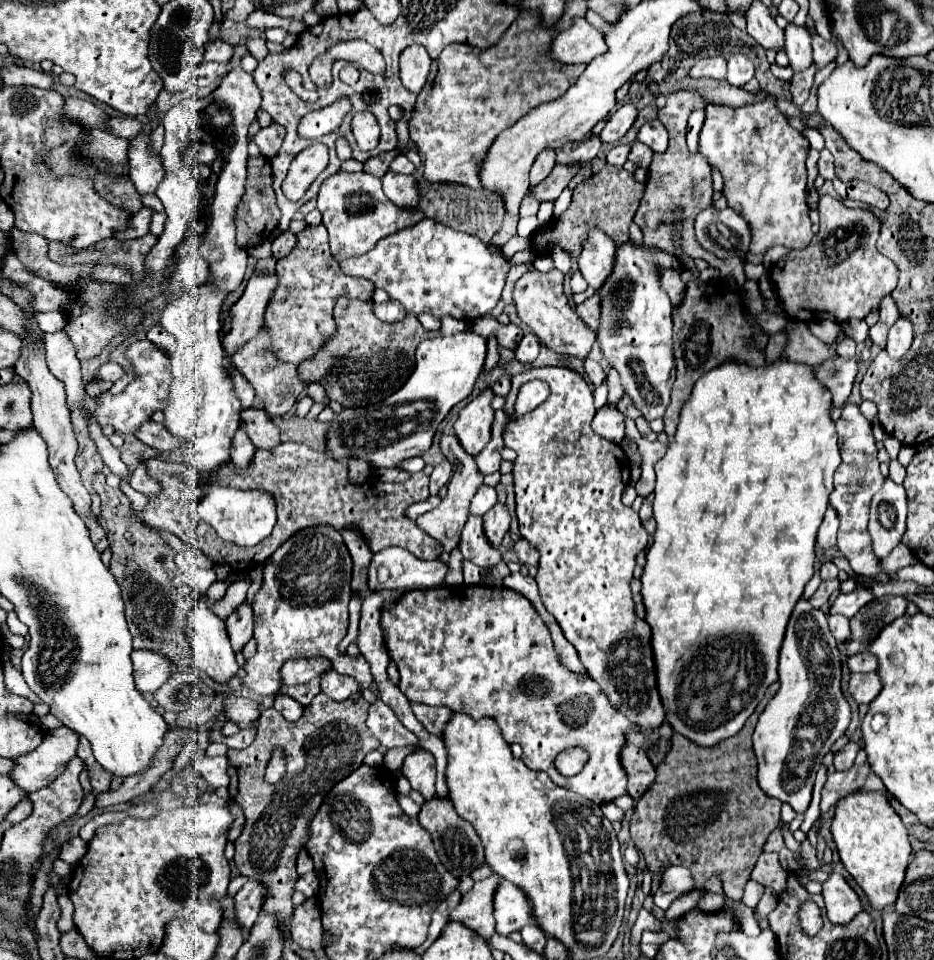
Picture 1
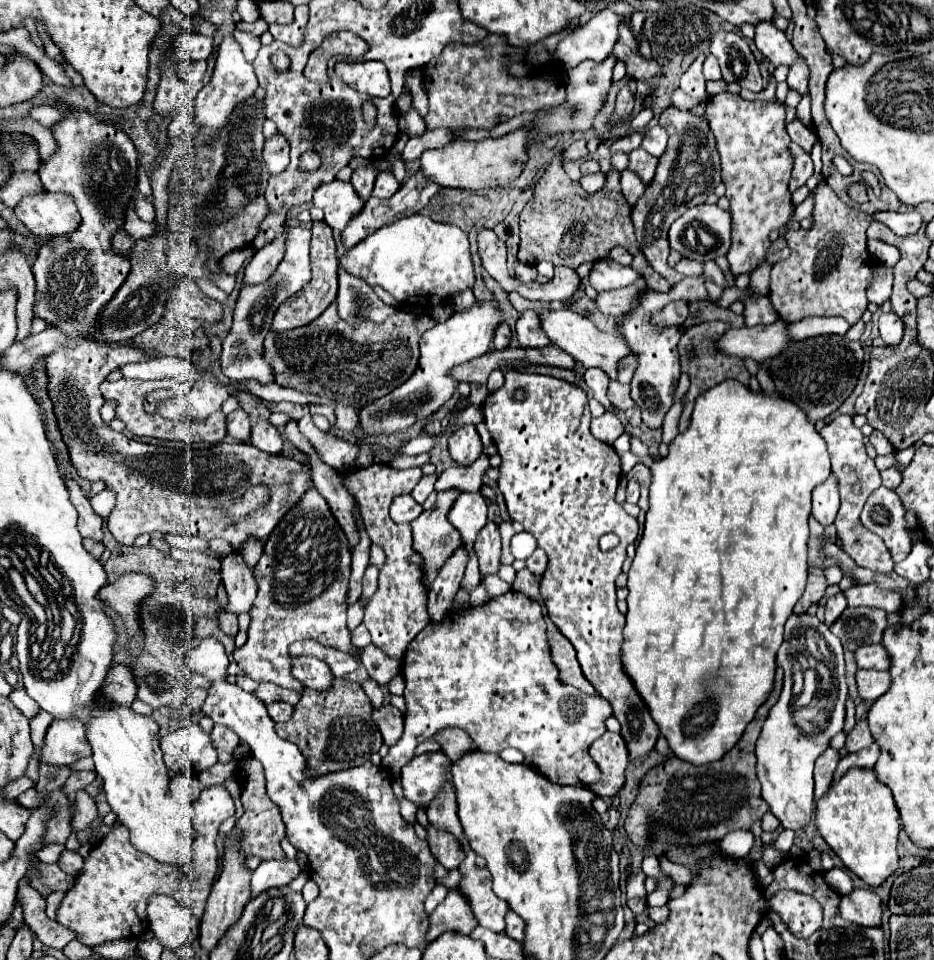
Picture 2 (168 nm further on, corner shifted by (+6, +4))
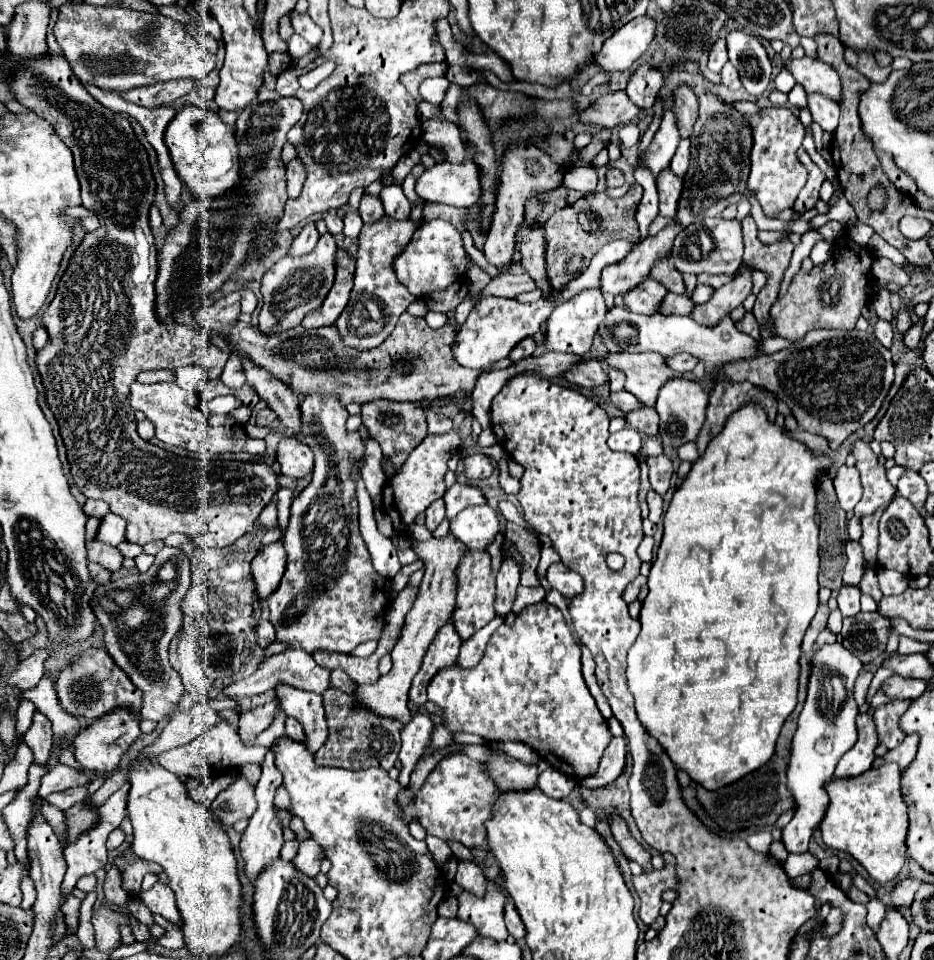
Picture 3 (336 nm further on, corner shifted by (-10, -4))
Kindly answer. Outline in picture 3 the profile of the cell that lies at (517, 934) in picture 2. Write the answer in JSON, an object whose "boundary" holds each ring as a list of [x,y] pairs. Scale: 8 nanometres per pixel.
{"boundary":[[[508,898],[506,908],[504,908],[504,916],[506,916],[506,928],[510,932],[510,936],[514,936],[514,940],[522,940],[524,938],[524,924],[520,920],[518,910],[514,908],[514,902]]]}

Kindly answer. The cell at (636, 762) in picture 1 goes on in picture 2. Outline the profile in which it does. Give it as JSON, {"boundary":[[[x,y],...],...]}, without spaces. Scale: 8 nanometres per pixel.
{"boundary":[[[606,732],[590,746],[590,754],[602,770],[602,778],[592,786],[592,792],[600,796],[616,796],[624,788],[624,774],[630,764],[624,738],[620,734]]]}

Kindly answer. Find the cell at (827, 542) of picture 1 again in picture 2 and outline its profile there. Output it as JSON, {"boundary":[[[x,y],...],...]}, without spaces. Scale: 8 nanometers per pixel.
{"boundary":[[[830,476],[826,482],[822,482],[820,486],[814,488],[812,494],[812,516],[822,524],[822,526],[830,526],[836,518],[840,506],[840,498],[838,498],[838,488],[836,488],[836,478]]]}

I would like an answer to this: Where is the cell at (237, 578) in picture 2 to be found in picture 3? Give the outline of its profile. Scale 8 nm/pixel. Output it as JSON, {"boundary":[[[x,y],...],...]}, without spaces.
{"boundary":[[[282,540],[272,542],[262,548],[262,552],[252,560],[252,576],[256,584],[256,594],[260,602],[266,602],[266,596],[276,590],[280,578],[286,570],[286,554]]]}

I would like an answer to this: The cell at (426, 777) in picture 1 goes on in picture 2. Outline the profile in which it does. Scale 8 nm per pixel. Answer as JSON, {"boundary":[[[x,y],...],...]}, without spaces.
{"boundary":[[[442,750],[414,756],[404,766],[400,776],[406,798],[412,800],[416,806],[428,808],[430,800],[442,788],[446,766],[450,766],[450,760]]]}

